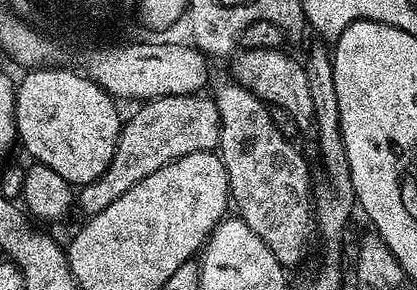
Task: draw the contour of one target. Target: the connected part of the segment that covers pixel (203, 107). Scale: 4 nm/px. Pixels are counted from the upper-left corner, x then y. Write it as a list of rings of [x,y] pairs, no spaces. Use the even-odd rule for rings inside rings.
[[[205,94],[192,96],[160,96],[157,100],[147,100],[133,117],[126,119],[121,126],[121,137],[117,140],[117,149],[104,174],[95,182],[84,185],[79,192],[79,208],[85,211],[86,217],[99,214],[99,210],[107,210],[115,198],[120,198],[135,186],[135,182],[143,182],[147,174],[155,174],[163,166],[175,162],[192,152],[212,152],[221,143],[221,122],[219,110],[213,98]]]

